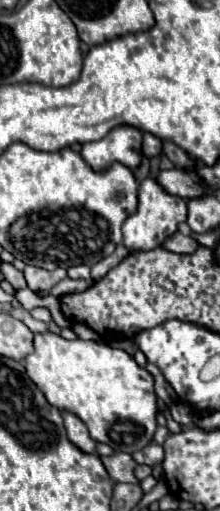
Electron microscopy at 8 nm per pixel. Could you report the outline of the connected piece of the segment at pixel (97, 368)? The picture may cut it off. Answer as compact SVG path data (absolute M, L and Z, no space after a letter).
M53 332L35 334L35 350L23 358L27 376L49 404L79 416L95 442L109 444L115 452L133 454L145 448L157 430L157 396L149 372L119 348L93 340L65 340Z

